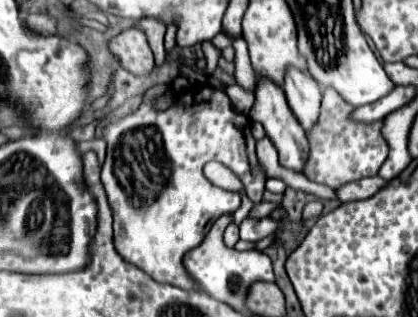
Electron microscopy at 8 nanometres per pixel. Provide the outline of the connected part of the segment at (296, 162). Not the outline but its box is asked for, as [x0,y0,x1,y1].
[249,75,307,171]

